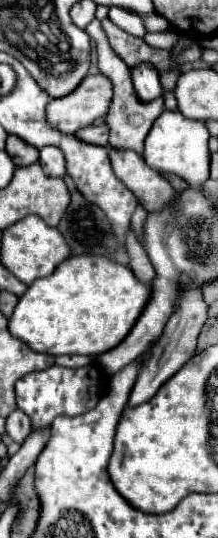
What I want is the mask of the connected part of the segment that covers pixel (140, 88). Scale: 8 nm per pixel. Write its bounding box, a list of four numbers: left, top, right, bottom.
[131,63,163,101]

